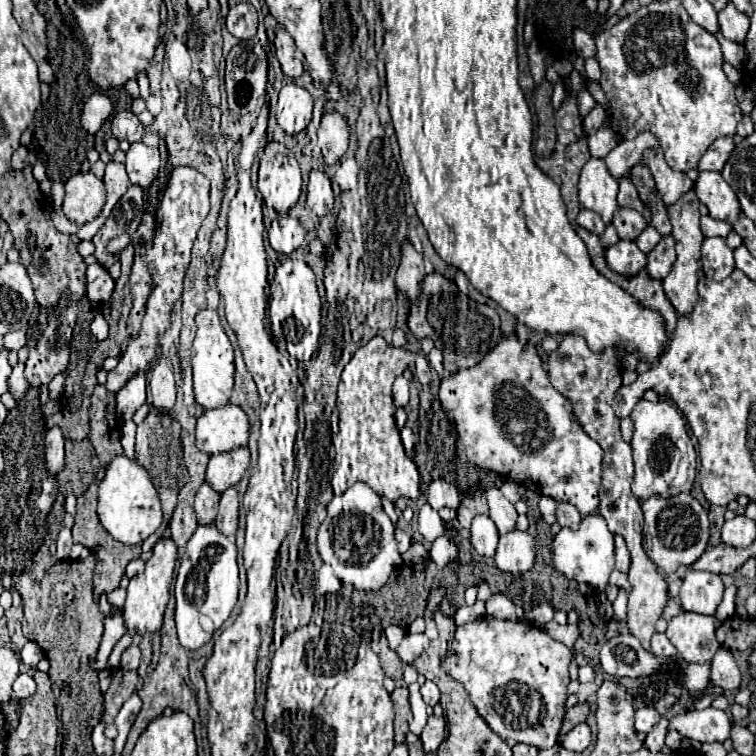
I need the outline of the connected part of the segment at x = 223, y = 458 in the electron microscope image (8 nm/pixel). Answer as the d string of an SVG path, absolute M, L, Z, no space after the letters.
M239 447L231 453L219 453L209 457L207 465L207 483L213 491L223 493L227 487L233 487L241 481L249 469L249 449Z

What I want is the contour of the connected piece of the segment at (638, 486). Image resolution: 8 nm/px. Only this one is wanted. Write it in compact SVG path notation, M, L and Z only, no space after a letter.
M641 399L633 411L631 419L635 425L633 431L633 461L635 461L635 479L633 493L637 499L647 499L649 495L671 497L683 491L689 491L695 481L695 449L687 435L685 419L675 409L675 405L667 401L645 401Z

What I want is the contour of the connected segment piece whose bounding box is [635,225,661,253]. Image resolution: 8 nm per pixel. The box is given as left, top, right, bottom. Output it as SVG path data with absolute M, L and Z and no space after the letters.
M649 225L649 227L637 237L635 243L637 243L637 247L639 247L643 253L649 253L659 241L661 241L661 235L655 231L655 227Z

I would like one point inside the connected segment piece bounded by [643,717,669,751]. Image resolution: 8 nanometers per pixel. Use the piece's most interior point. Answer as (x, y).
(655, 740)

